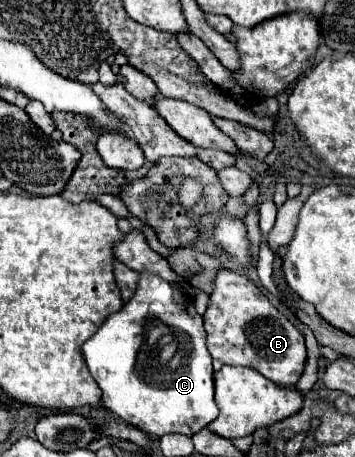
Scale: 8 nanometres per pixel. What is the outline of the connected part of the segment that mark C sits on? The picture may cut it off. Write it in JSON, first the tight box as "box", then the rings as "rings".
{"box":[81,274,219,436],"rings":[[[139,274],[139,282],[131,300],[101,324],[101,328],[81,346],[81,354],[91,376],[103,392],[103,406],[115,412],[127,424],[133,424],[151,436],[165,436],[171,432],[191,436],[215,420],[219,412],[213,400],[213,366],[211,354],[207,352],[203,318],[197,314],[189,296],[179,292],[157,274]]]}

